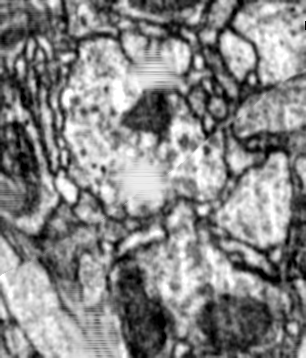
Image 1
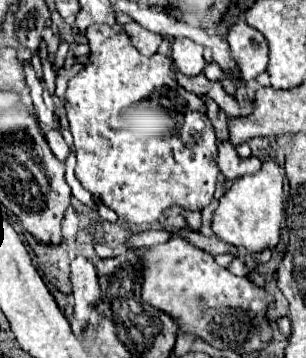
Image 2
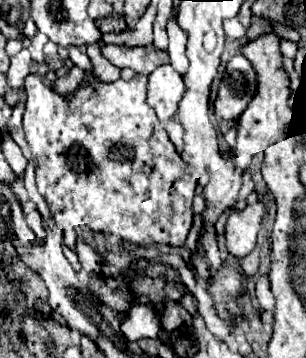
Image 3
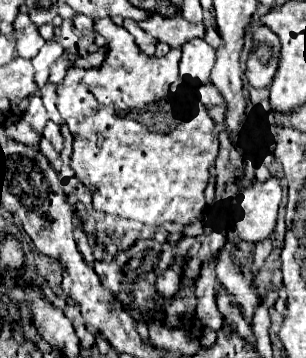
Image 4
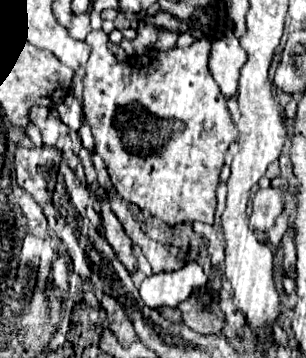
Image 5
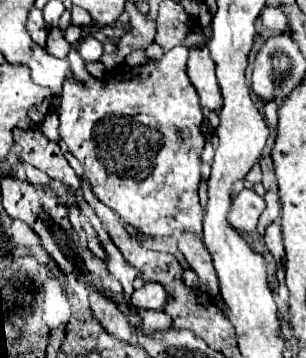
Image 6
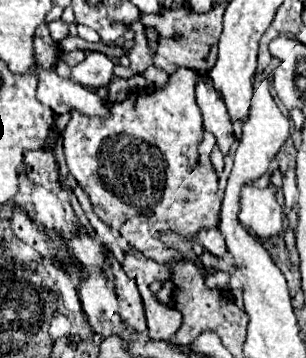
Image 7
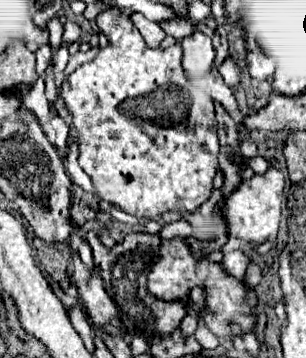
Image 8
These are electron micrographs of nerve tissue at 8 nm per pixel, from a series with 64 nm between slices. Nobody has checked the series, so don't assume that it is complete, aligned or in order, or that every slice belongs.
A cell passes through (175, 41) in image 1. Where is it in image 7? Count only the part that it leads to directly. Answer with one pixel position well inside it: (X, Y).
(217, 120)

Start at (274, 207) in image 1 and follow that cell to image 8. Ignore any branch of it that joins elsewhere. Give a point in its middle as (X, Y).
(254, 211)

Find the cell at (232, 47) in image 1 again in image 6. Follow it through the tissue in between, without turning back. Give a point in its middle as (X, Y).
(280, 66)

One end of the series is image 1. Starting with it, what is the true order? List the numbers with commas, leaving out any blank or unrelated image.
1, 2, 8, 4, 3, 5, 6, 7

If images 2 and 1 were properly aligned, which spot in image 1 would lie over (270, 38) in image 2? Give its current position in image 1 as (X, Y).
(262, 44)

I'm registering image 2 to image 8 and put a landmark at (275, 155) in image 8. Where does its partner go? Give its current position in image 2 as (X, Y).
(272, 158)

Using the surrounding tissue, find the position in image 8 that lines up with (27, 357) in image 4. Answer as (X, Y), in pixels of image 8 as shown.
(24, 346)

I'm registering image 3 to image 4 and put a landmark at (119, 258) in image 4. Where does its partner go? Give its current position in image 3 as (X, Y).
(107, 275)

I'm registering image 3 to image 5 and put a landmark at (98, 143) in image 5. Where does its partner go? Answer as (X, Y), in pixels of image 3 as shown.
(43, 181)

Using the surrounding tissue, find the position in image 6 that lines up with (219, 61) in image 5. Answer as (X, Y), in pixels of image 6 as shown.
(194, 67)

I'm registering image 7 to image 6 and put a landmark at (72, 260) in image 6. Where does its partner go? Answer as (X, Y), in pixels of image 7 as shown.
(72, 279)

